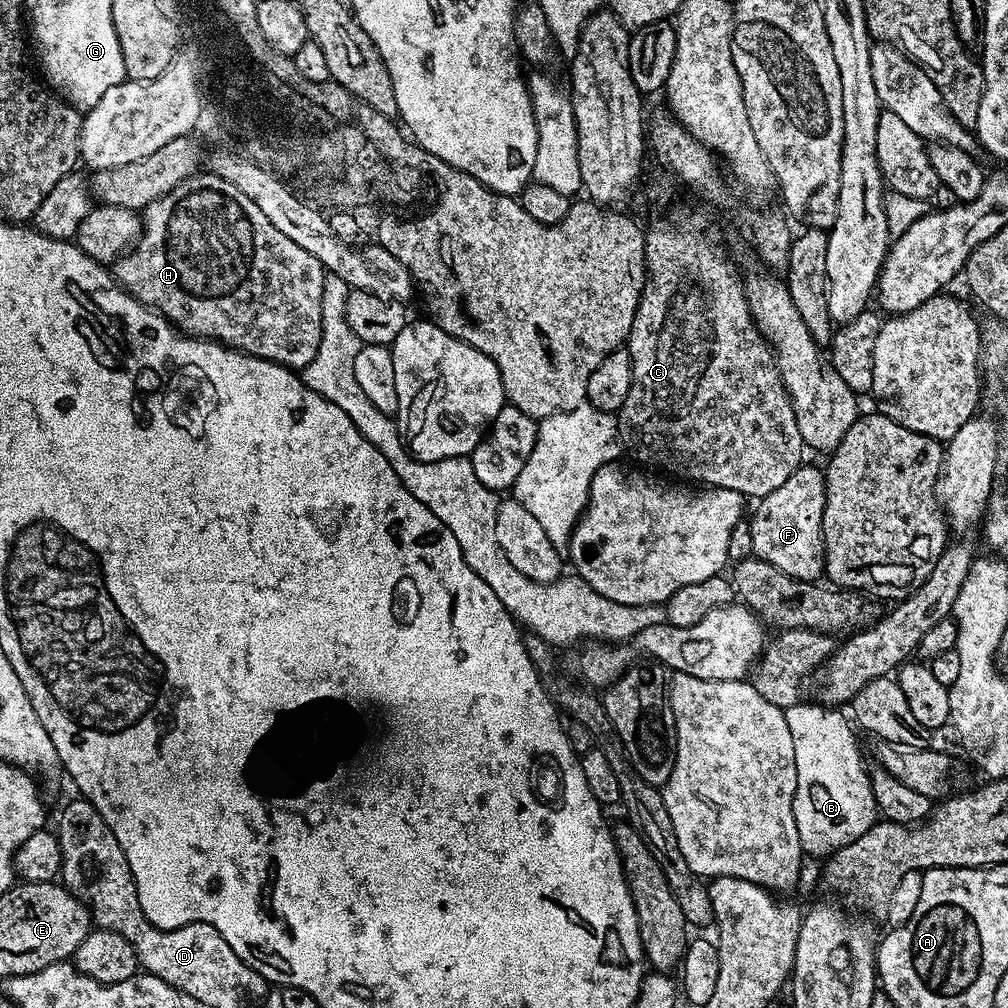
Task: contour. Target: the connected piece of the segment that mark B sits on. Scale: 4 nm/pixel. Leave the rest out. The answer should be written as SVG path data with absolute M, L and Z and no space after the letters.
M801 702L784 709L790 738L794 738L794 766L798 770L794 822L805 853L824 858L866 834L866 830L877 823L878 813L872 778L869 769L864 769L849 717L844 717L840 713L843 711L835 707L808 703Z

